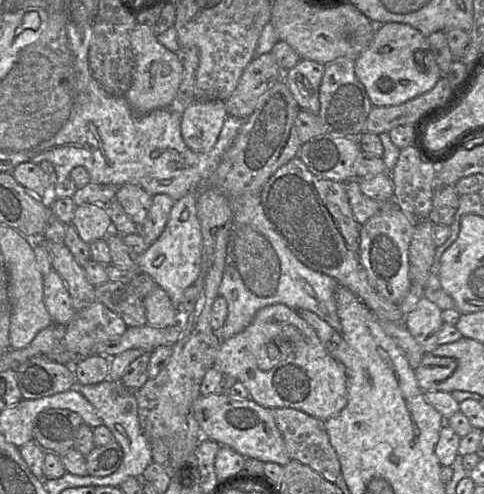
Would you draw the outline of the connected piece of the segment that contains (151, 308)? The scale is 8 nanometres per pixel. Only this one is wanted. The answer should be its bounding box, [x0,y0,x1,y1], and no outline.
[143,287,182,328]

